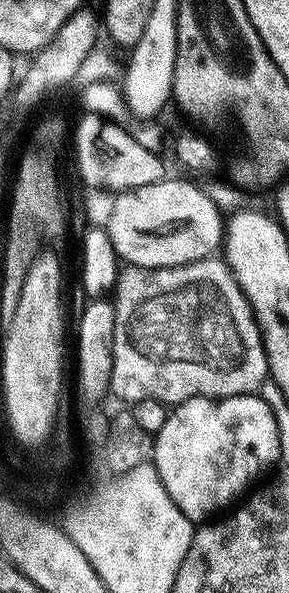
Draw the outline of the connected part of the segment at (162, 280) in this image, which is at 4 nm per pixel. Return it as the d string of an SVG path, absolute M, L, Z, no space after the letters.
M219 257L198 259L180 267L132 267L124 266L118 272L113 288L115 304L115 340L113 341L113 373L111 374L112 396L124 399L124 404L134 405L142 399L161 401L168 405L178 405L190 399L228 399L234 395L254 396L259 386L268 382L267 350L263 347L263 336L259 334L259 325L251 311L251 304L243 295L243 290L235 280L230 267Z

